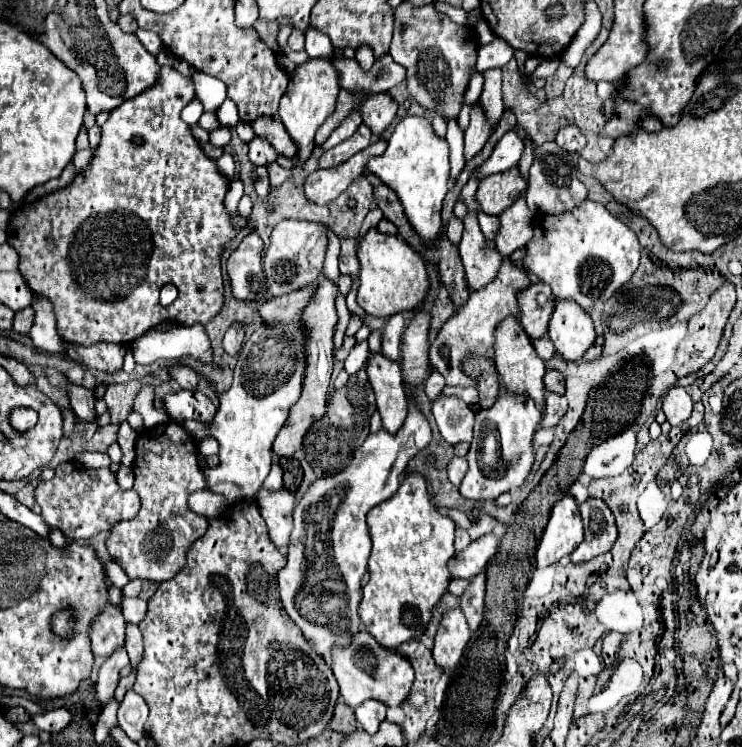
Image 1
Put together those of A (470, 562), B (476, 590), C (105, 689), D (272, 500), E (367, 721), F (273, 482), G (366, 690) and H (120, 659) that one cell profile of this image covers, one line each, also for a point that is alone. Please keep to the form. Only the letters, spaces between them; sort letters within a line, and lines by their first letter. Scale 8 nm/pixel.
A
B
C H
D
E
F
G

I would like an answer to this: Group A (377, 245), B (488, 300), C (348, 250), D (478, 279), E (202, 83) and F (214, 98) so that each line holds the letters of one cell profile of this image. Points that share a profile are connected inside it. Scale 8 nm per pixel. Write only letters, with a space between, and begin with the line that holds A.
A
B
C
D
E F

